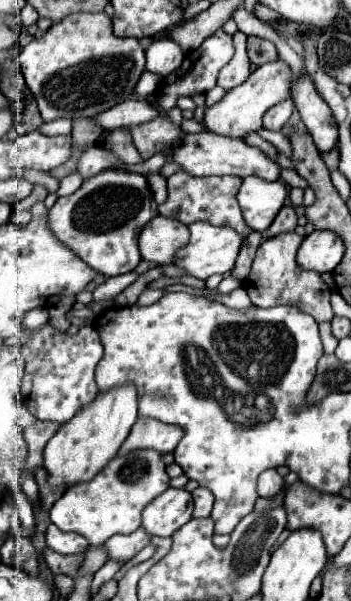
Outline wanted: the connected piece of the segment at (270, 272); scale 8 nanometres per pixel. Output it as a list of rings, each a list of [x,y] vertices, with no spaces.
[[[283,233],[281,237],[265,239],[257,249],[251,273],[243,283],[243,287],[247,289],[255,307],[295,305],[301,313],[311,315],[317,323],[331,321],[333,319],[333,311],[329,303],[331,289],[327,287],[327,283],[321,279],[319,273],[303,271],[301,265],[297,263],[297,249],[301,241],[303,239],[297,233]]]

